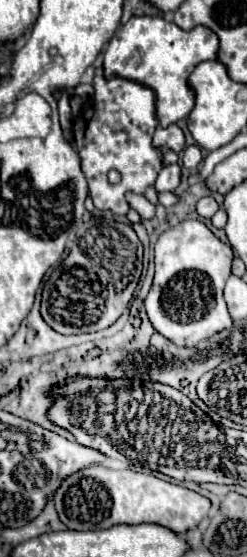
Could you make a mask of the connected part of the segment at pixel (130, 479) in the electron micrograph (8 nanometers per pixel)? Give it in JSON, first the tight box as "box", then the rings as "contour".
{"box":[55,466,211,534],"contour":[[[89,466],[69,476],[55,494],[55,508],[59,520],[71,530],[101,530],[115,524],[153,522],[185,534],[207,518],[211,502],[183,486],[165,482],[157,476],[135,470],[113,470],[105,466]]]}

